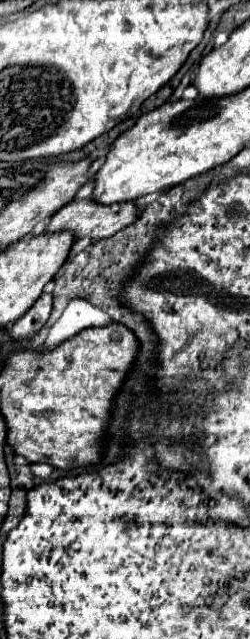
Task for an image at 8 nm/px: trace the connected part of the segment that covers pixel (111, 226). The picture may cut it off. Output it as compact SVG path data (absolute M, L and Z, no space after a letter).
M74 199L50 219L46 231L54 233L68 229L76 235L76 239L92 237L92 241L100 241L132 225L136 219L138 207L134 201L104 207L94 199Z

